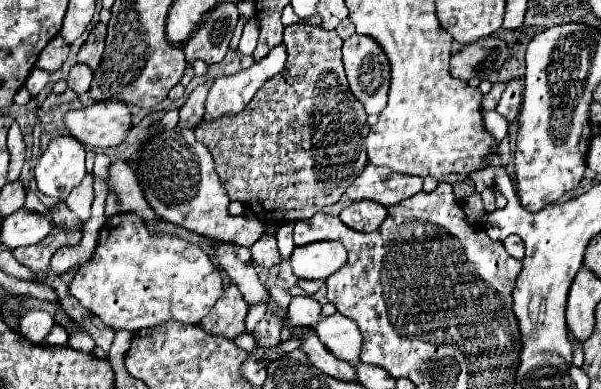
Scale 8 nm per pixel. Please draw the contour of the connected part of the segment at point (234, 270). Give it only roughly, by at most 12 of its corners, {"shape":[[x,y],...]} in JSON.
{"shape":[[213,244],[215,260],[249,306],[269,292],[257,278],[249,248]]}

